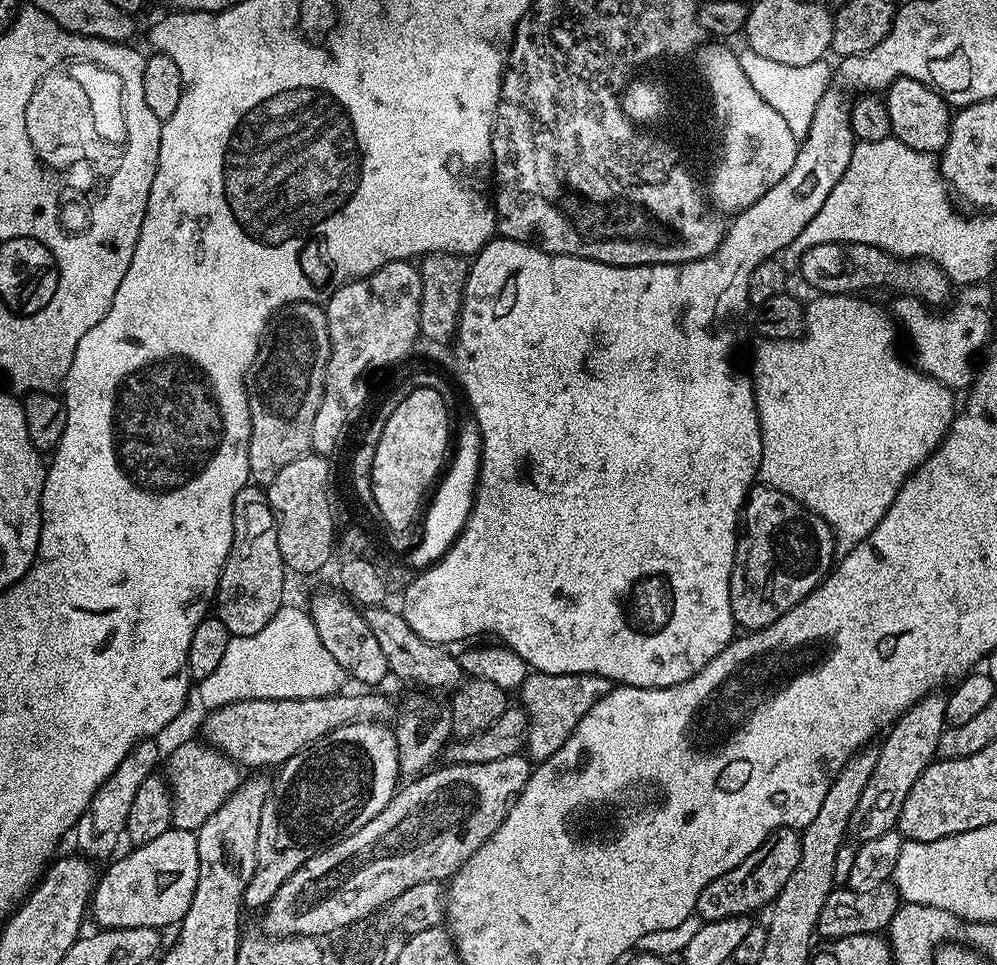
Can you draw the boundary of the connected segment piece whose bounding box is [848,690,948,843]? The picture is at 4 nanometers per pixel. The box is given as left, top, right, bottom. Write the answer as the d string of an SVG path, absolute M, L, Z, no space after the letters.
M940 690L929 692L914 706L910 707L896 720L881 739L877 747L878 761L873 773L862 790L857 808L851 814L849 835L859 843L878 838L879 835L893 831L899 823L902 803L910 792L910 787L932 763L937 755L937 744L946 727L947 695Z

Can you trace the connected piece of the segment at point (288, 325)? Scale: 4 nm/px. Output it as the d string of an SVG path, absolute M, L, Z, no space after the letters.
M299 300L281 308L271 321L246 377L252 419L248 475L253 485L267 486L294 458L309 455L314 414L318 414L322 402L329 362L330 330L324 308L311 300Z

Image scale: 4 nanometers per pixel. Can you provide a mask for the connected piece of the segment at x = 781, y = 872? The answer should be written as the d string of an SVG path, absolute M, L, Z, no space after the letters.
M779 828L776 832L766 837L760 843L758 850L750 854L750 858L742 858L734 870L714 878L702 894L698 894L695 915L701 921L721 920L727 916L747 916L751 917L752 912L759 908L767 909L776 895L786 886L790 874L794 874L794 869L798 866L798 858L802 858L802 842L800 832L795 828Z

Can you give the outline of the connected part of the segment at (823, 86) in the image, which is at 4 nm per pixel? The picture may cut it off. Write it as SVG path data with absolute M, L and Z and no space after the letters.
M747 46L741 47L738 52L743 73L750 80L750 86L754 86L770 106L790 126L790 134L794 134L797 142L803 140L804 135L808 133L810 121L814 118L814 110L818 110L818 102L822 102L822 94L830 87L830 81L833 79L834 72L827 59L818 62L810 62L810 66L785 66L783 62L773 62L770 58L762 58L762 54L754 54Z

